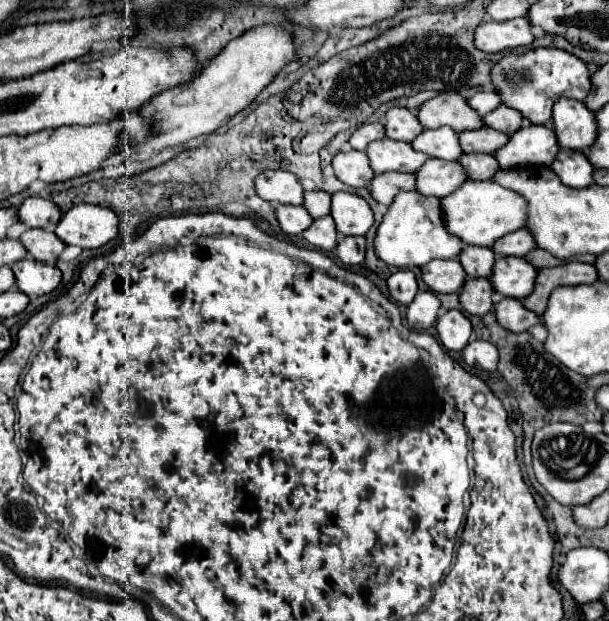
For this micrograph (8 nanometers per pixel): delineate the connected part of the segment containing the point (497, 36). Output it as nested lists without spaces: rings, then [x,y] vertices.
[[[527,16],[507,22],[483,22],[475,30],[475,48],[481,52],[503,52],[507,48],[529,46],[533,42]]]

